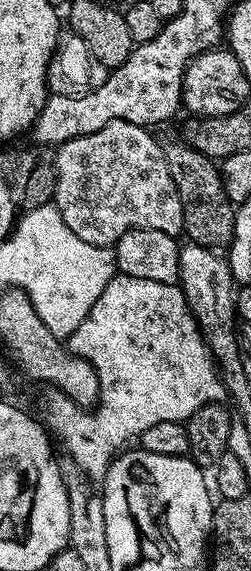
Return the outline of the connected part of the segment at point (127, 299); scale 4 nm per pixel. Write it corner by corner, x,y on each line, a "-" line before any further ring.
113,275
111,282
103,286
103,294
95,298
95,306
91,306
87,318
79,322
79,326
67,338
67,348
97,371
100,399
92,410
86,410
69,400
64,393
49,390
45,396
44,423
56,439
58,436
65,443
69,451
66,452
68,459
75,461
81,472
93,482
104,481
105,470
113,463
115,453
124,449
132,436
133,439
139,438
147,426
172,420
185,422
204,404
224,401
227,396
217,365
213,363
213,355
209,352
189,303
185,301
180,283
164,284
151,282
151,278

